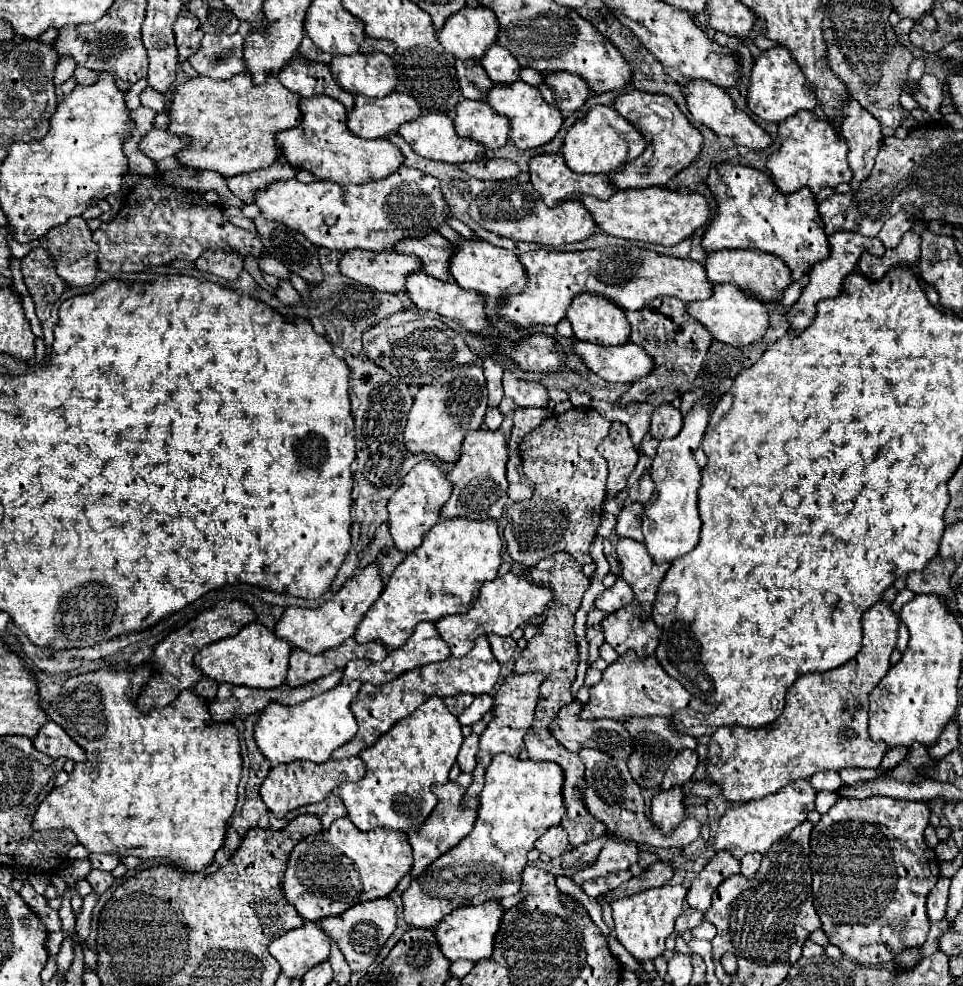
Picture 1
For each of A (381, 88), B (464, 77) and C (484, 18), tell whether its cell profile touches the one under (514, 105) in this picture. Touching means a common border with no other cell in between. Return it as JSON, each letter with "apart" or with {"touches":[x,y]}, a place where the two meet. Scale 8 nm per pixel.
{"A":"apart","B":{"touches":[488,91]},"C":"apart"}

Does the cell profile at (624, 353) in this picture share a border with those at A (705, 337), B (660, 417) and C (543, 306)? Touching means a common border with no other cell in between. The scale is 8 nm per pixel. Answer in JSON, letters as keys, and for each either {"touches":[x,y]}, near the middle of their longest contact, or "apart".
{"A":{"touches":[649,355]},"B":"apart","C":"apart"}

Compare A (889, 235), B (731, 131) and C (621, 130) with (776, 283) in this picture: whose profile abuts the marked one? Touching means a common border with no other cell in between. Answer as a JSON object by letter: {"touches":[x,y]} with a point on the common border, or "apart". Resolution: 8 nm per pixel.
{"A":"apart","B":"apart","C":"apart"}

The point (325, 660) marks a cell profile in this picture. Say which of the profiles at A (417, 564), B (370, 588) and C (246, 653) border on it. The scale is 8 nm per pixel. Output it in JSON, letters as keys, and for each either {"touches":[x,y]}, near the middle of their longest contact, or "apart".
{"A":{"touches":[371,640]},"B":{"touches":[323,650]},"C":{"touches":[288,664]}}

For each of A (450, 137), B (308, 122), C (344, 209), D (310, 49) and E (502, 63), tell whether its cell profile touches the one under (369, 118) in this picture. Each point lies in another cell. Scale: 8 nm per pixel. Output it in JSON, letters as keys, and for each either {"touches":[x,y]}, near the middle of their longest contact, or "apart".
{"A":{"touches":[409,120]},"B":{"touches":[356,134]},"C":"apart","D":"apart","E":"apart"}

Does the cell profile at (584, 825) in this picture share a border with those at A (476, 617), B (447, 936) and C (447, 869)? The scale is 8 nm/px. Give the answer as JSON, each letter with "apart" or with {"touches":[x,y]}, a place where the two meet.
{"A":{"touches":[543,584]},"B":"apart","C":{"touches":[563,781]}}

